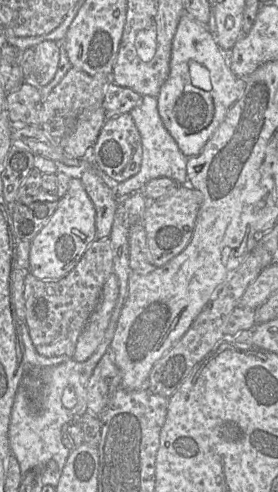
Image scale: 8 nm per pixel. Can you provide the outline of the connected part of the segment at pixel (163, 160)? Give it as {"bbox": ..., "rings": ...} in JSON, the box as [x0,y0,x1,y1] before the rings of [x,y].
{"bbox":[97,95,188,199],"rings":[[[145,95],[129,114],[139,131],[142,143],[142,160],[139,172],[131,178],[117,182],[108,177],[104,172],[97,172],[116,193],[118,199],[123,199],[135,192],[142,192],[143,187],[149,181],[168,177],[177,181],[181,185],[188,184],[187,177],[187,160],[188,157],[179,149],[176,141],[165,128],[157,108],[157,99],[155,97]]]}

